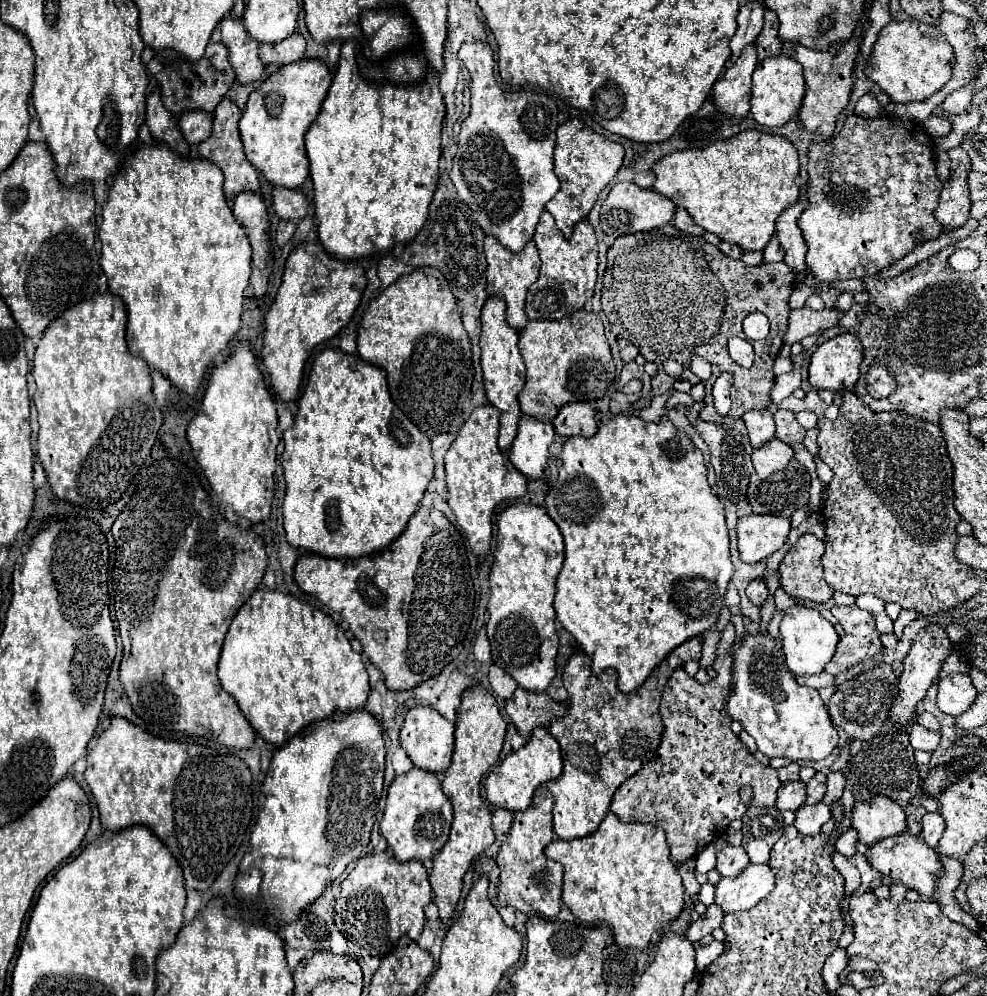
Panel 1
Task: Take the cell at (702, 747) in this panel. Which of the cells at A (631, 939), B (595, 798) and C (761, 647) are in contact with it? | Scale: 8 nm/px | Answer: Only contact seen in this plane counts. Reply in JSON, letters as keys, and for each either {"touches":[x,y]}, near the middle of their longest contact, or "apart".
{"A":{"touches":[652,825]},"B":{"touches":[659,739]},"C":{"touches":[728,690]}}

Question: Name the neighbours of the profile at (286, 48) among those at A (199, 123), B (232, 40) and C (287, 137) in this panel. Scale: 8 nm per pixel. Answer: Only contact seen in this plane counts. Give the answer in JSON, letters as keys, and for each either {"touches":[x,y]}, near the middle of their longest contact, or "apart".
{"A":"apart","B":{"touches":[259,55]},"C":{"touches":[292,62]}}

